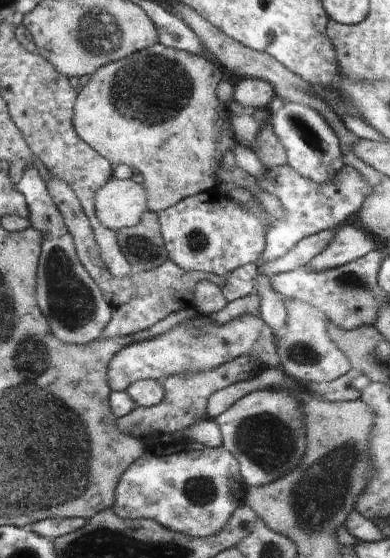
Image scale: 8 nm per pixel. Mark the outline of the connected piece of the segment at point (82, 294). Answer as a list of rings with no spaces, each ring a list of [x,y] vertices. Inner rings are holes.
[[[28,166],[16,187],[25,198],[31,227],[41,232],[41,258],[37,264],[36,297],[42,316],[48,321],[50,334],[66,346],[85,347],[103,336],[113,313],[102,291],[78,262],[73,240],[65,222],[54,206],[37,166]]]

